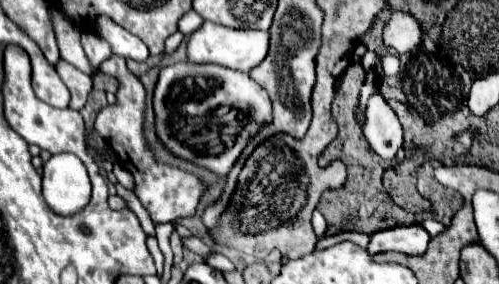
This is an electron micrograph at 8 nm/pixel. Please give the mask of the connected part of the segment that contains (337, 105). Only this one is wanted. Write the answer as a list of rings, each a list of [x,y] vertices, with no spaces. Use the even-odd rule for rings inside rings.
[[[352,63],[338,87],[336,87],[336,95],[332,101],[332,119],[338,123],[338,135],[336,139],[322,151],[320,155],[320,165],[326,165],[332,159],[342,159],[348,165],[348,183],[346,187],[338,189],[338,191],[326,191],[320,199],[320,213],[326,217],[328,229],[324,233],[324,237],[328,235],[336,235],[342,231],[360,231],[360,233],[376,233],[382,229],[390,229],[394,225],[410,225],[410,223],[422,223],[424,219],[418,219],[414,213],[408,213],[404,209],[398,211],[398,205],[392,201],[392,197],[388,193],[384,193],[382,187],[382,173],[388,167],[396,167],[398,163],[404,161],[404,153],[400,151],[396,163],[392,161],[382,161],[380,157],[372,155],[372,151],[368,151],[368,145],[364,143],[364,135],[360,135],[360,127],[362,127],[362,117],[356,117],[354,109],[358,105],[358,95],[360,95],[360,87],[364,83],[364,69],[360,63]]]

